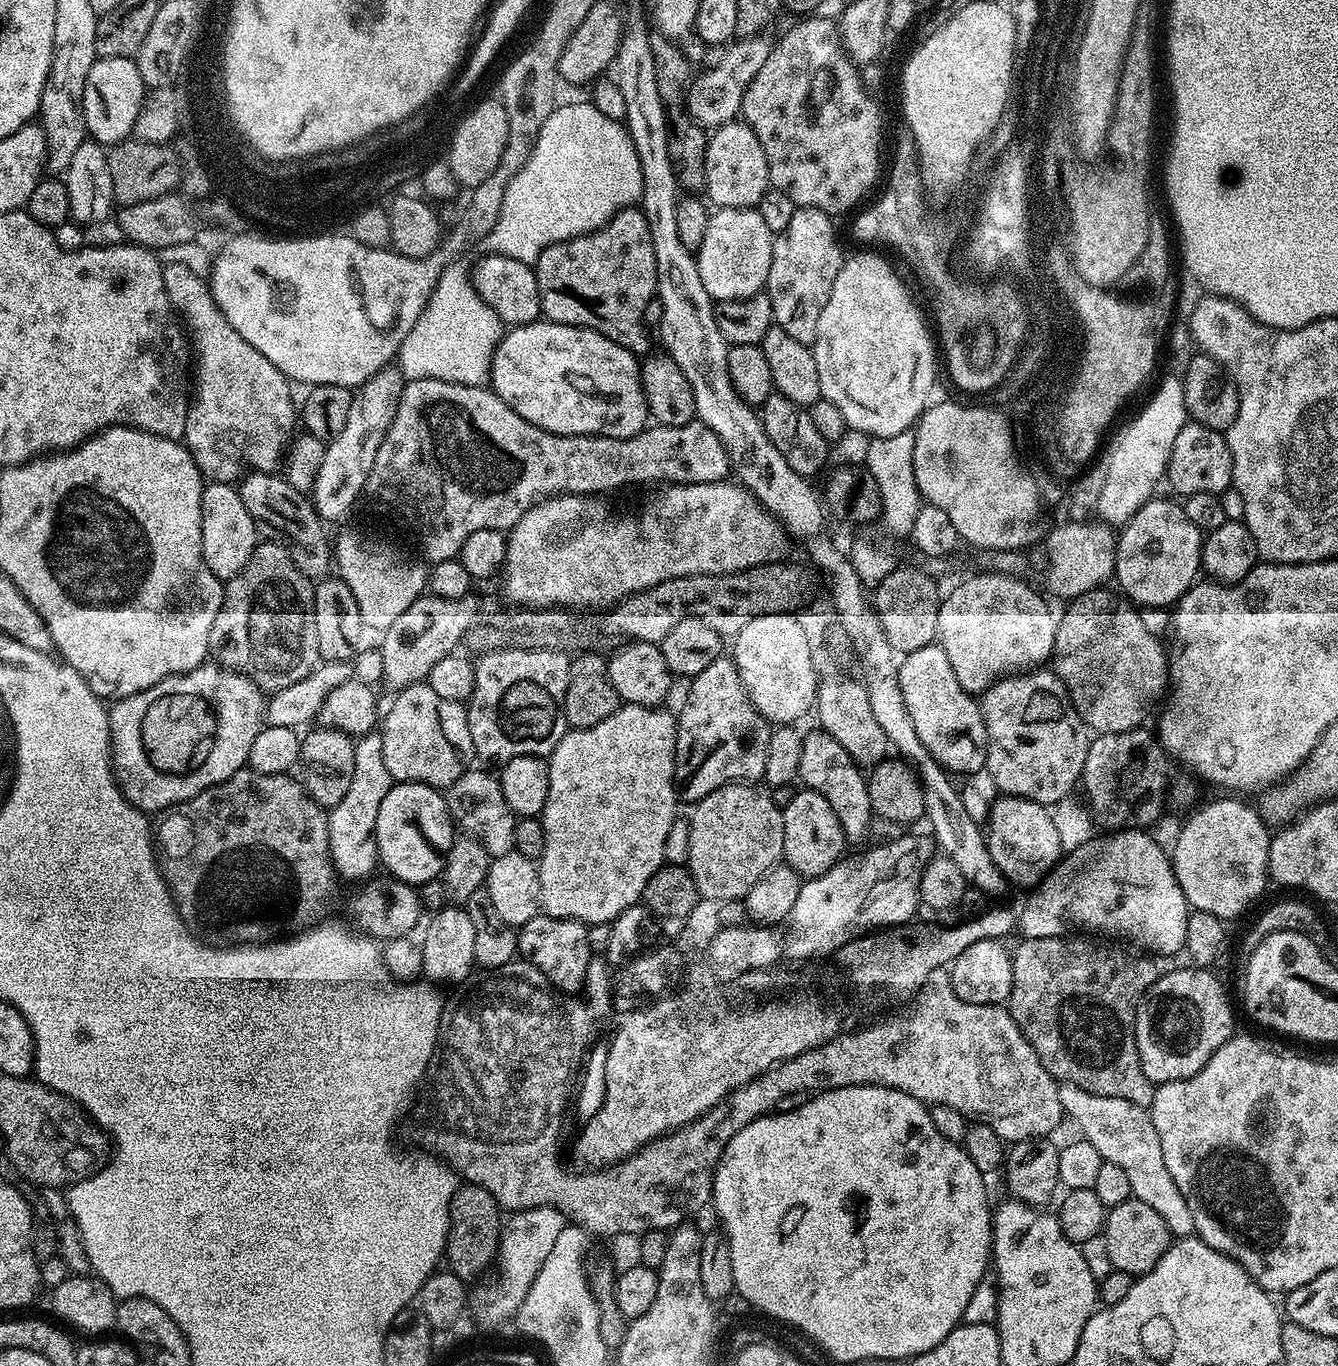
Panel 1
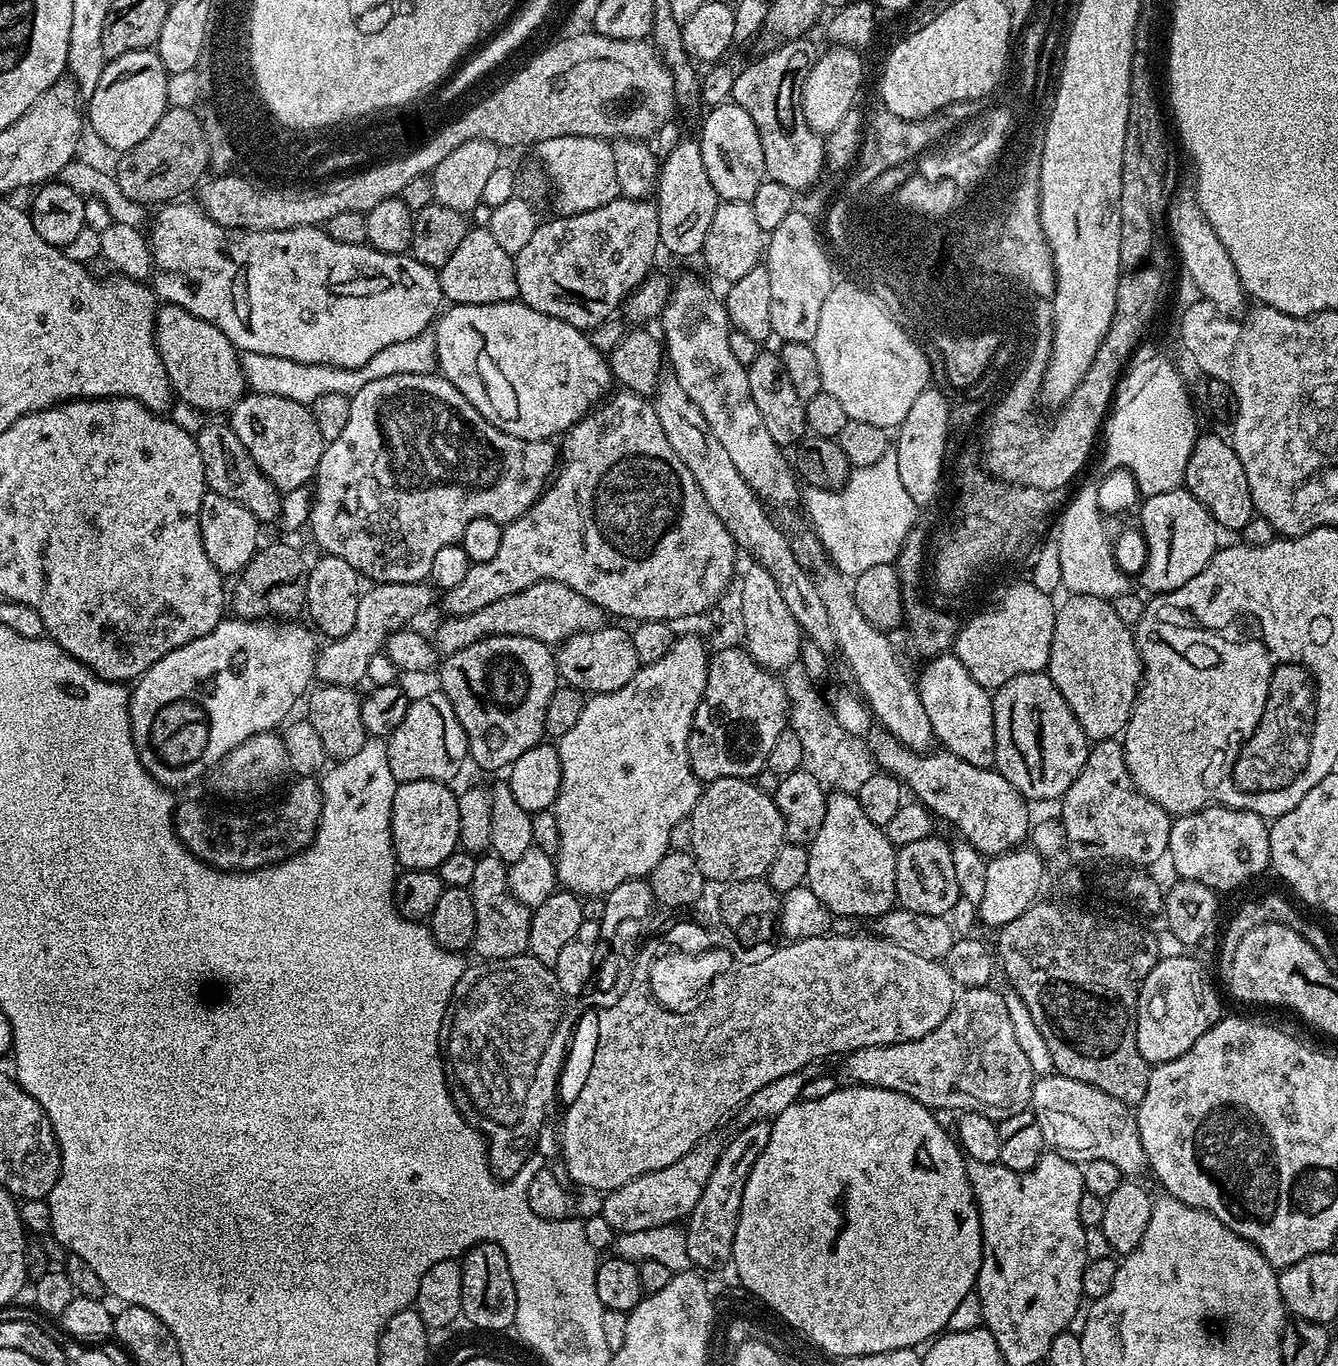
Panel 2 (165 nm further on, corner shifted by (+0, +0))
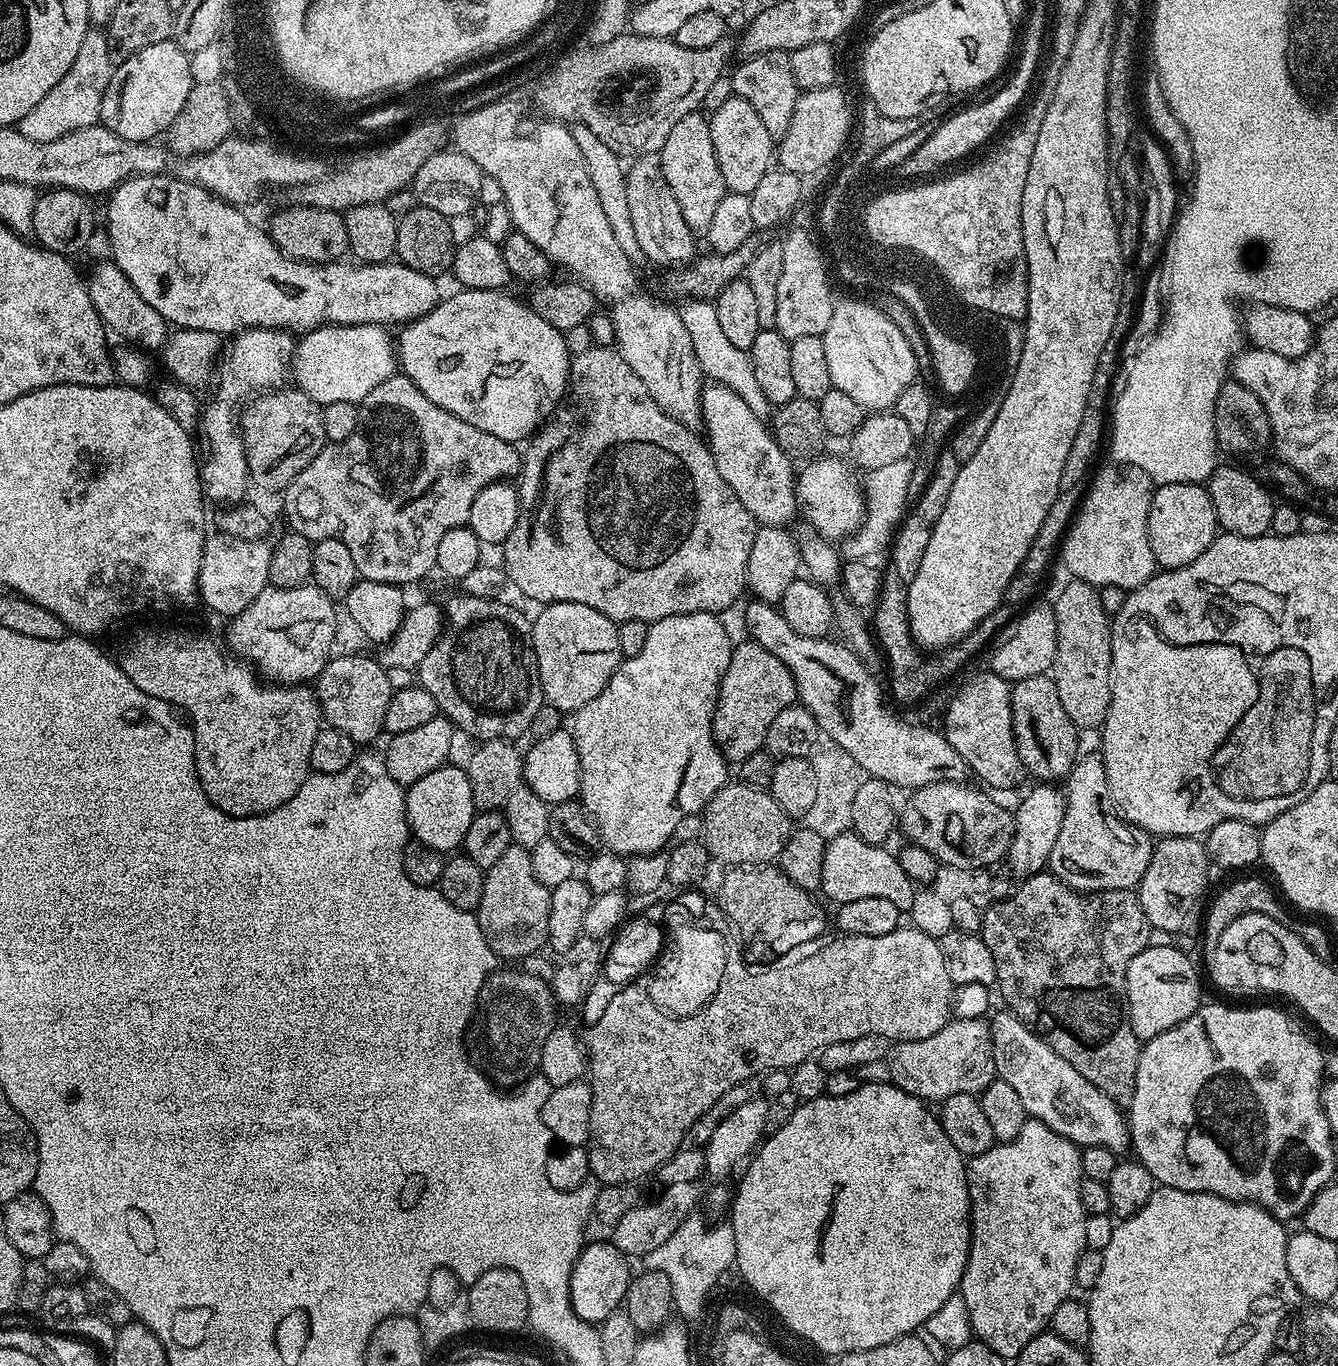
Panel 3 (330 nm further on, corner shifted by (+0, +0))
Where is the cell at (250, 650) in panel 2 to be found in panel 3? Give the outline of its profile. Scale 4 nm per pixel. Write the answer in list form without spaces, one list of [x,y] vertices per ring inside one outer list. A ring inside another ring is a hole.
[[[311,582],[297,588],[266,587],[242,614],[231,617],[227,647],[239,659],[259,669],[269,681],[281,686],[315,681],[334,652],[335,607],[332,597]]]

